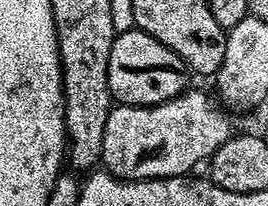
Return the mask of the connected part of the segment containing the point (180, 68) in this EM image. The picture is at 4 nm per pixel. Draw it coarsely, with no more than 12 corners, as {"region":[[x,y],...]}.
{"region":[[135,27],[115,35],[107,76],[119,105],[187,91],[179,56]]}

